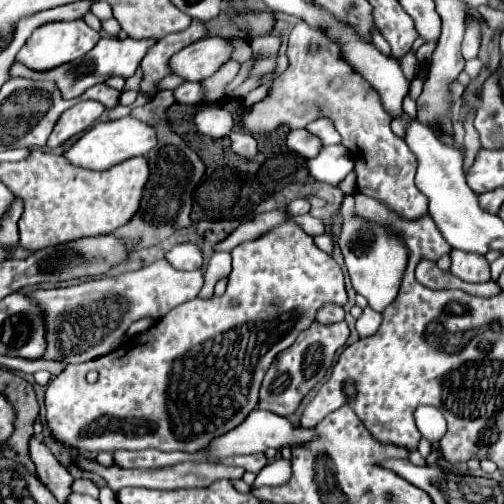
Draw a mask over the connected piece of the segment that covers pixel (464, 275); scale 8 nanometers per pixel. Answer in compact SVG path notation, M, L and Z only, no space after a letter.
M452 251L452 275L468 283L486 283L490 281L490 267L484 255Z

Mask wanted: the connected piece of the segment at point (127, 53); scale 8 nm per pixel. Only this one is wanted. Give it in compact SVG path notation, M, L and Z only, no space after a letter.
M102 37L88 55L80 57L78 61L66 63L64 67L56 67L56 71L48 71L48 75L32 75L32 71L24 71L24 67L12 65L12 77L26 75L28 79L52 79L60 87L64 99L74 99L74 97L80 97L88 87L106 81L110 75L120 75L120 77L126 77L126 79L132 77L136 73L136 69L140 67L140 61L148 53L148 49L154 47L154 45L156 45L156 39Z

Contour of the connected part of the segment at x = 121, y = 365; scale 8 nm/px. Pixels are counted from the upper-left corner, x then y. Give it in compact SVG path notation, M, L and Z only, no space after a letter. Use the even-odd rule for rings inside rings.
M292 221L278 225L276 229L264 233L262 237L254 239L254 241L246 241L238 247L234 247L232 251L232 273L230 273L230 281L228 287L224 291L224 295L220 297L210 297L210 299L200 299L196 297L194 301L186 301L180 307L172 309L168 315L164 315L162 319L156 321L154 327L150 327L146 333L140 335L132 335L124 341L122 347L114 349L112 353L98 357L94 361L88 363L80 363L80 365L66 365L64 373L60 373L58 377L54 377L54 381L50 381L48 391L46 391L46 413L48 413L48 427L52 431L52 435L64 443L66 447L74 449L74 451L82 451L82 453L98 453L98 451L118 451L118 449L130 449L130 451L138 451L138 449L160 449L160 451L200 451L204 449L210 441L214 441L216 437L232 431L234 427L238 427L248 413L258 405L258 391L262 385L262 379L268 371L268 367L272 365L274 357L284 351L286 347L290 347L300 331L306 331L314 319L316 319L316 311L326 305L326 303L336 303L336 305L346 305L348 297L346 297L346 289L344 289L344 275L340 265L322 249L318 249L312 241L310 235L306 235L298 225L294 225ZM82 369L88 373L90 369L98 371L98 381L96 383L86 383L86 375L82 379ZM148 393L148 415L134 415L134 411L140 411L140 403L146 399Z

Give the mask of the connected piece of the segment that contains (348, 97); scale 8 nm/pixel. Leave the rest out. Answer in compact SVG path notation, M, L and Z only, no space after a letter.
M300 21L290 37L288 37L288 69L272 83L270 97L256 103L252 109L244 111L242 121L250 133L260 133L260 131L272 131L278 125L288 125L290 129L306 127L306 123L318 119L318 117L330 117L342 135L342 143L346 149L352 153L356 161L356 173L358 173L358 193L364 193L368 197L376 197L384 201L390 209L400 211L406 219L418 219L420 215L428 213L428 199L420 193L420 189L414 183L414 175L418 169L416 155L412 155L410 147L404 143L404 137L398 137L390 129L392 115L384 111L382 99L378 91L362 77L358 75L352 67L348 67L348 61L344 59L340 45L332 43L330 35L322 29L314 29Z

